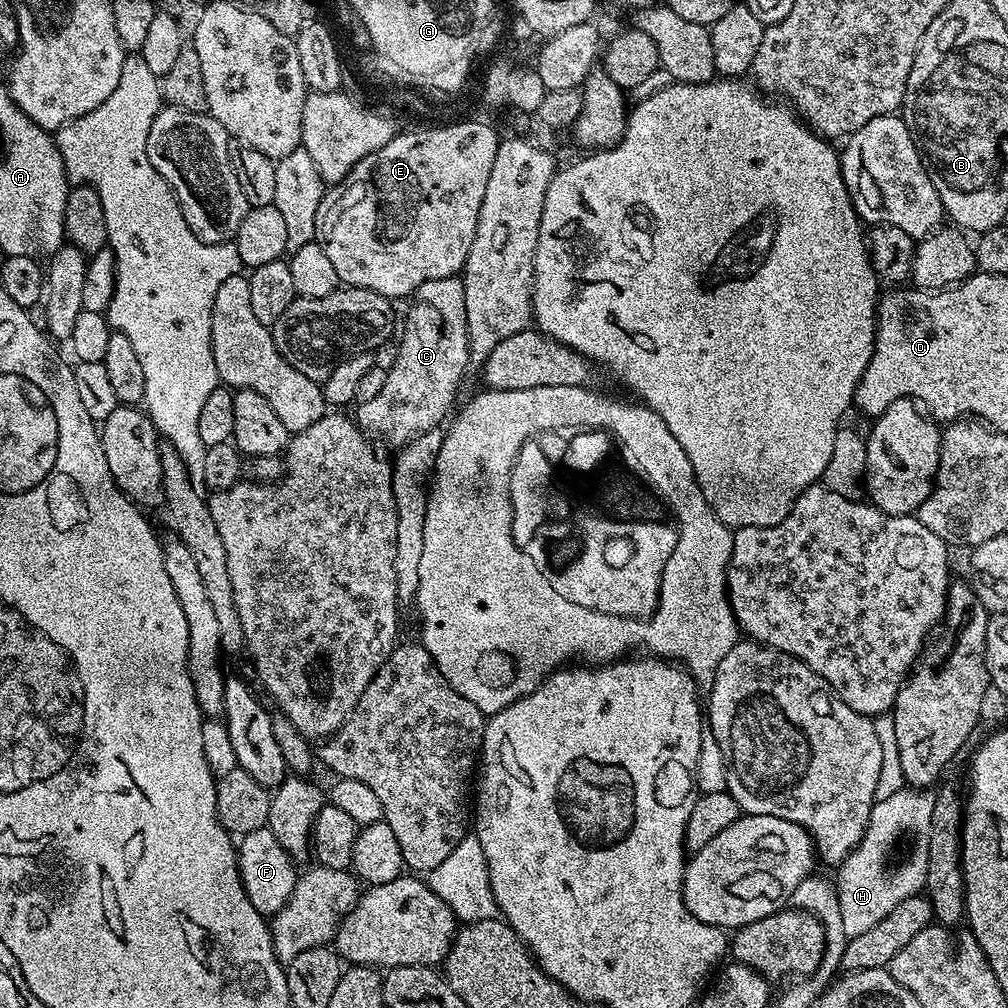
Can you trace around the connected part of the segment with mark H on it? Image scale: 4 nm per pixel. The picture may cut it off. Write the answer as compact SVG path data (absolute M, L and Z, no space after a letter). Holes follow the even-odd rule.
M905 786L900 791L891 795L891 797L873 803L870 818L867 819L866 830L863 832L863 838L860 839L858 847L843 860L836 870L838 878L835 877L834 884L839 894L839 909L842 913L842 926L845 937L853 938L858 935L864 935L864 933L876 926L878 922L889 916L904 900L919 895L927 887L929 838L927 833L924 832L930 828L935 802L937 802L937 789L935 787L917 789ZM916 830L920 830L922 833L920 833L920 836L914 842L908 862L898 865L894 872L894 877L890 880L886 874L886 864L896 840L900 834Z

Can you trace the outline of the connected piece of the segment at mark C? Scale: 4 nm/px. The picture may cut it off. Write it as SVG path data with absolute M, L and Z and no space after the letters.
M456 278L428 280L414 293L412 302L400 336L400 357L387 369L380 392L379 399L388 408L360 406L354 413L356 423L364 430L376 420L373 430L396 450L431 428L441 427L443 420L449 419L448 411L456 400L460 379L470 368L463 283Z

